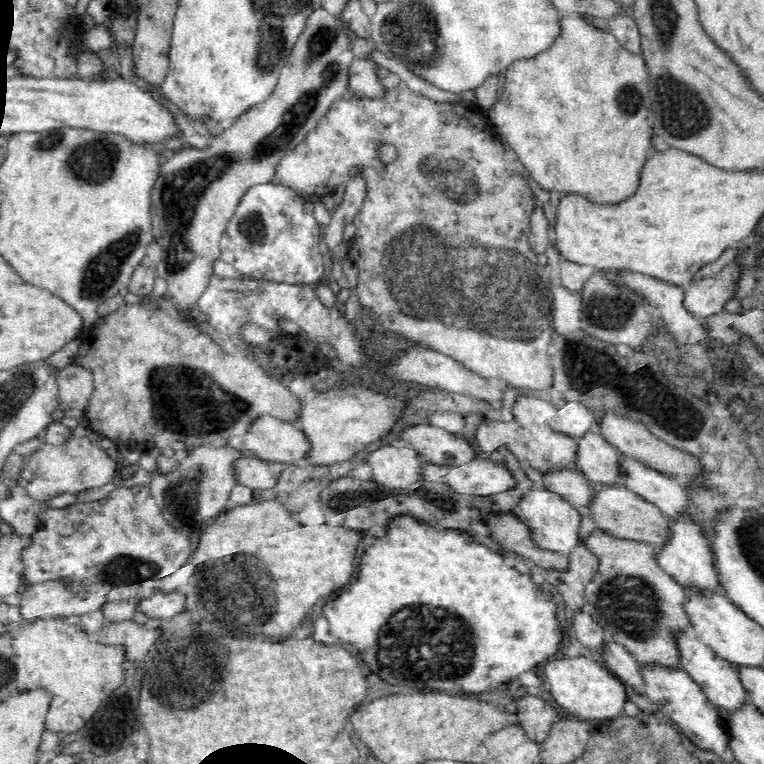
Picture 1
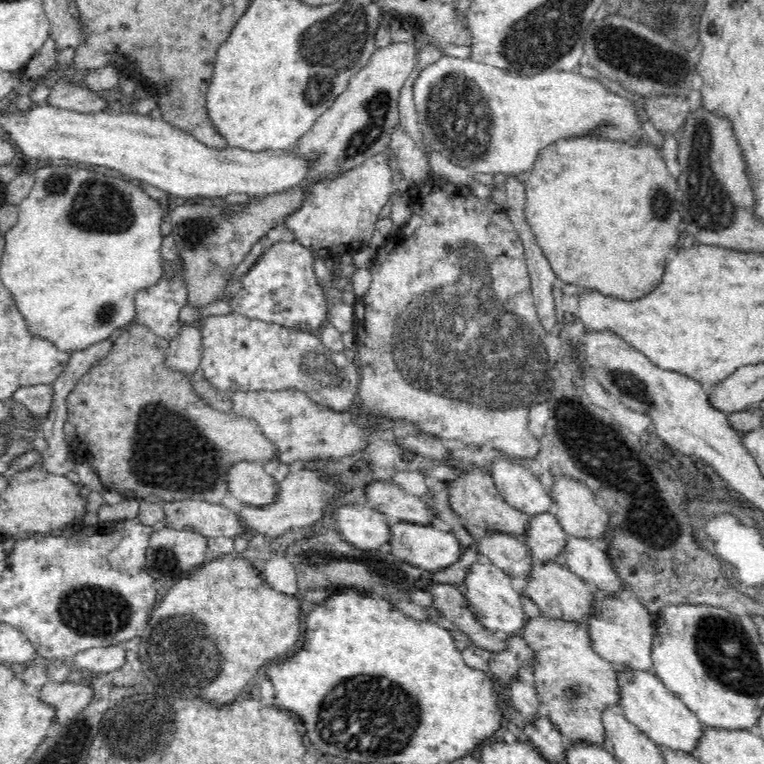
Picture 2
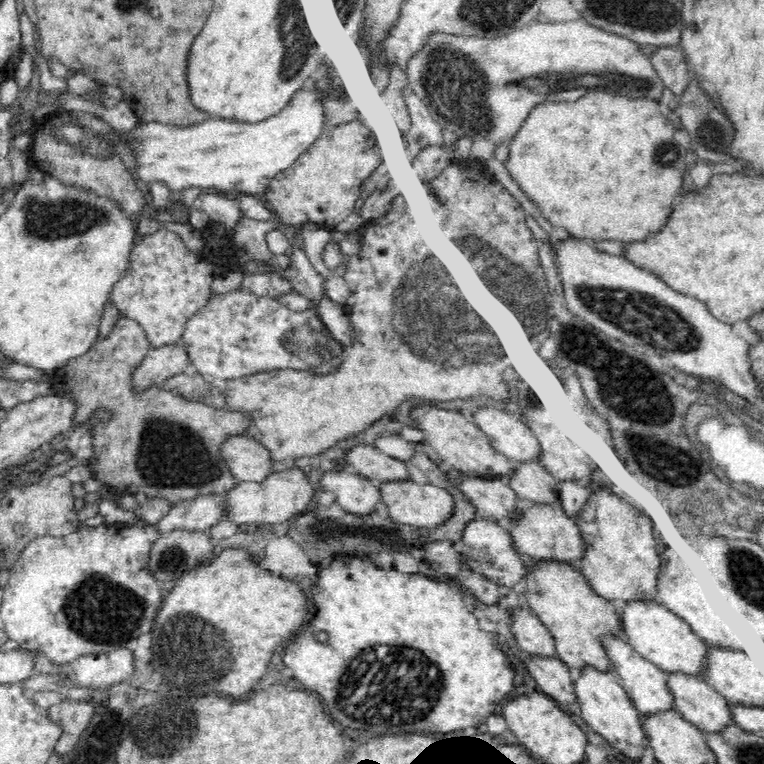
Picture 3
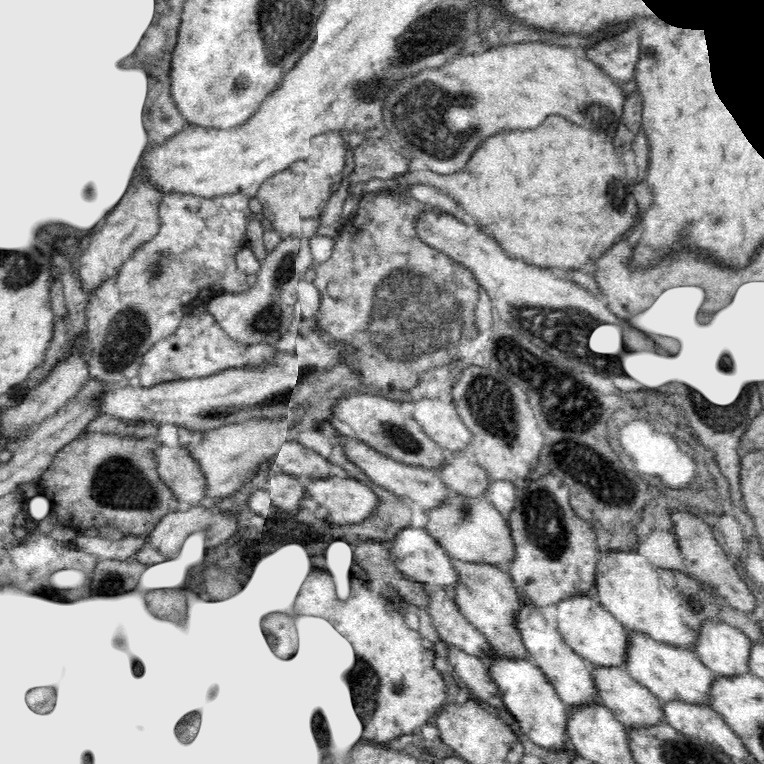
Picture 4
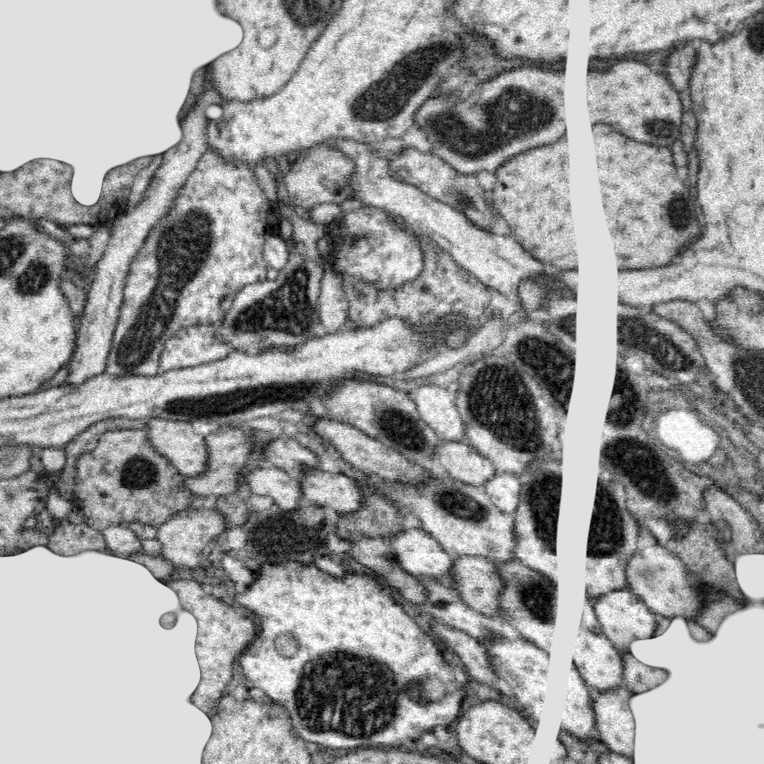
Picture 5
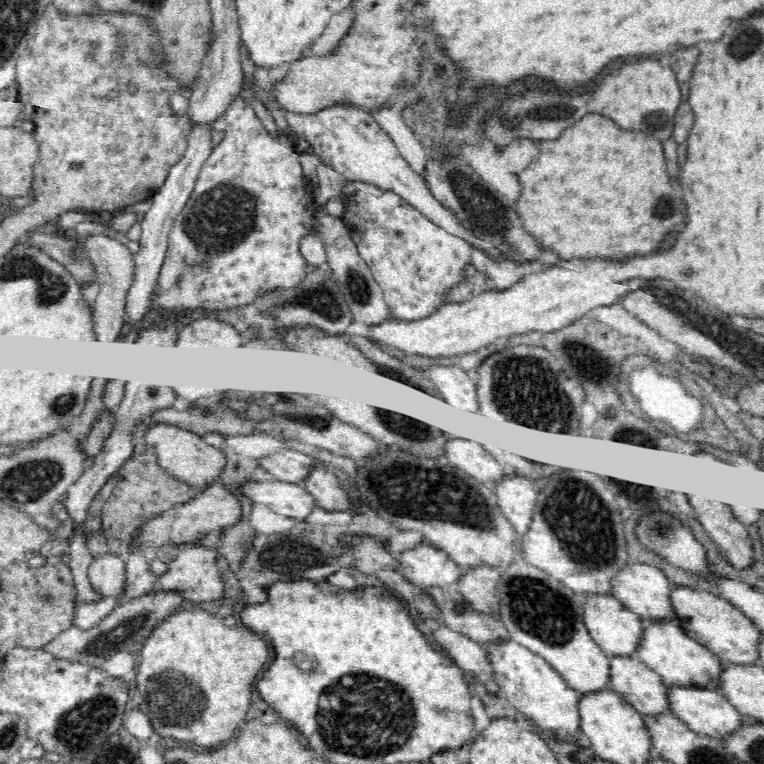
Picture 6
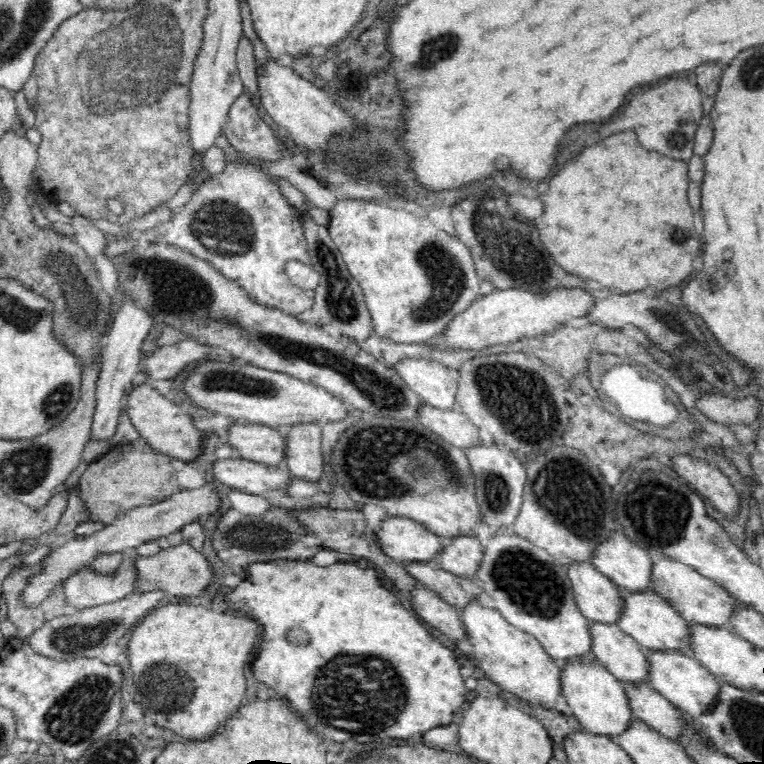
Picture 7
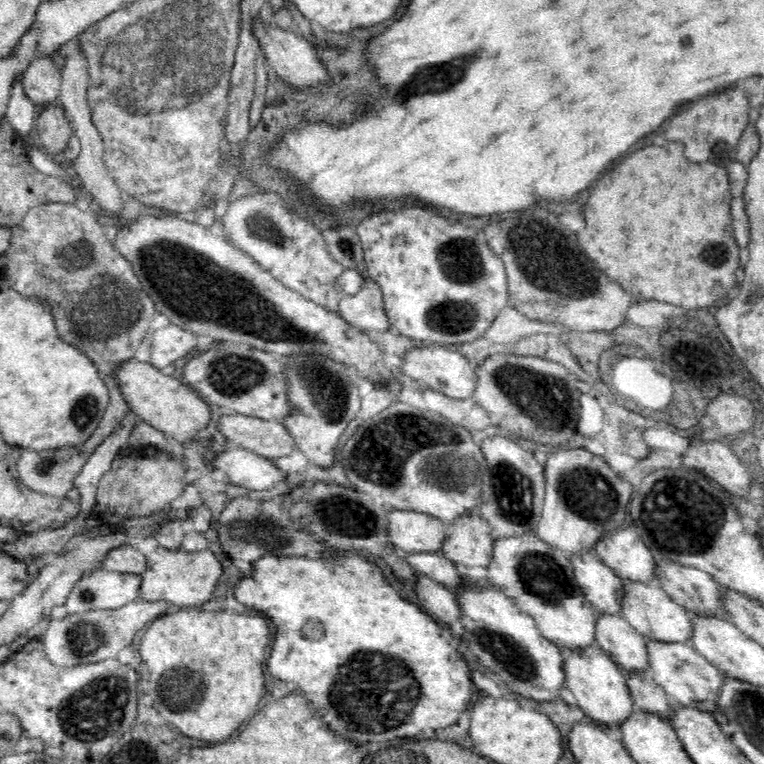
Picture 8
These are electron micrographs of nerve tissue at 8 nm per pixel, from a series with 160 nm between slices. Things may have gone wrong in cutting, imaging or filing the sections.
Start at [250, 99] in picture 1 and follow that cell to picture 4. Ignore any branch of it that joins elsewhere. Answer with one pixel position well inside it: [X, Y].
[240, 32]

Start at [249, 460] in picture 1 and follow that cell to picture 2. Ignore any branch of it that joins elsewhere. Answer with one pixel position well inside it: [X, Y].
[212, 520]

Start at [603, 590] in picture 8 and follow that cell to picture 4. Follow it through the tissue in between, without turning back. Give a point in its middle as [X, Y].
[585, 625]

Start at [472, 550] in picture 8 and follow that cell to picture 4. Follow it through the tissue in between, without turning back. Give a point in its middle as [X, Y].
[488, 596]

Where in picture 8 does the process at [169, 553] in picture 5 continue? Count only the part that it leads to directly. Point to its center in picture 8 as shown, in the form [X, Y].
[187, 579]

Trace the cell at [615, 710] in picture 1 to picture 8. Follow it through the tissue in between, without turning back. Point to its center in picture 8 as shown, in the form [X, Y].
[526, 740]

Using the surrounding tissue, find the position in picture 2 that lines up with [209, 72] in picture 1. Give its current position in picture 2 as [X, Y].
[234, 118]

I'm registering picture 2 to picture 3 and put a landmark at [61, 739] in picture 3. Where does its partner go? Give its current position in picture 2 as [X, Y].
[45, 734]

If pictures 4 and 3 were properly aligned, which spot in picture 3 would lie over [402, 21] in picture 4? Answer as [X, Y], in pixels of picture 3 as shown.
[452, 9]

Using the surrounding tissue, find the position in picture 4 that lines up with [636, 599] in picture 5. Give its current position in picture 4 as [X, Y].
[592, 596]

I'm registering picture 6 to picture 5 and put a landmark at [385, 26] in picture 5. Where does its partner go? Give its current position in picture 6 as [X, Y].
[394, 11]

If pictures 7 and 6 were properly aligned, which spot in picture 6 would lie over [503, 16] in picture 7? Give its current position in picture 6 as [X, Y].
[495, 4]

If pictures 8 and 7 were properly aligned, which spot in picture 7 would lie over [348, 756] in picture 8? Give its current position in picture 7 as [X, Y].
[334, 759]

